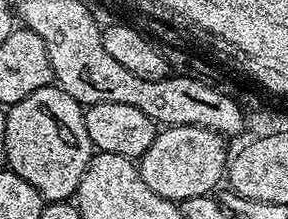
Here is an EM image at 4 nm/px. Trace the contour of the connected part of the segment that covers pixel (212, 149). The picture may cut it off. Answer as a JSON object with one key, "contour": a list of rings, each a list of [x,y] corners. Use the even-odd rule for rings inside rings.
{"contour":[[[197,125],[164,126],[155,136],[151,148],[138,160],[137,166],[145,185],[166,199],[182,201],[189,197],[210,195],[219,182],[224,182],[229,167],[229,154],[224,136]]]}

